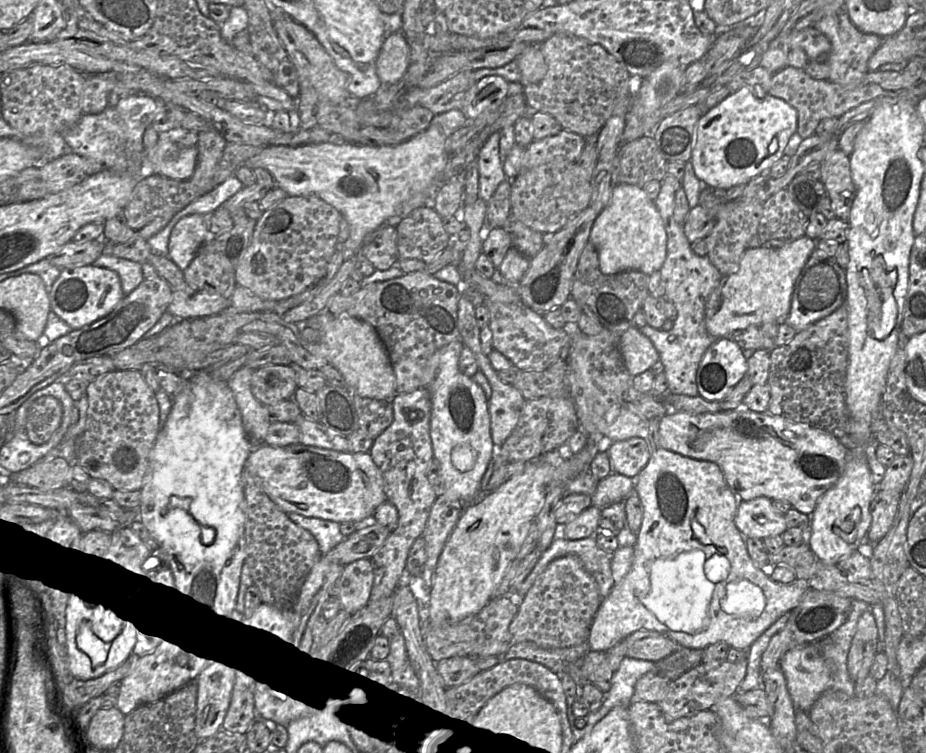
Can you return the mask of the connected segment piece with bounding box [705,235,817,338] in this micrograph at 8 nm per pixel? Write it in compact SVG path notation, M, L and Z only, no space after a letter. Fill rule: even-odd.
M805 235L780 247L748 248L738 271L723 277L706 302L708 333L714 338L731 338L733 333L749 326L783 322L790 311L795 282L816 248L817 239Z

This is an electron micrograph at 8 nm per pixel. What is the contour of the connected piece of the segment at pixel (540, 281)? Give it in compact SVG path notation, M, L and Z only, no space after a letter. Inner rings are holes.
M590 205L574 216L562 229L543 233L543 247L530 258L529 267L516 285L524 305L538 313L559 308L570 297L573 276L580 254L589 241L590 232L599 213Z

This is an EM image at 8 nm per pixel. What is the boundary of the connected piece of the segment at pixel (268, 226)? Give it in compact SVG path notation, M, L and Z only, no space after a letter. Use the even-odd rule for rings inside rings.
M316 195L286 196L256 221L249 245L234 268L237 286L267 300L297 295L320 279L338 243L342 214Z

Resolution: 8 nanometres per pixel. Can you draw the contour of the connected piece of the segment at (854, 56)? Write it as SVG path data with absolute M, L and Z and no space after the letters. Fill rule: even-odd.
M845 7L825 15L813 27L827 36L831 42L831 49L826 61L830 70L828 81L840 85L860 82L869 72L868 61L881 45L883 38L859 31L851 22Z

